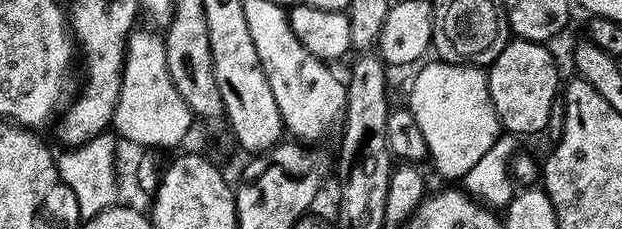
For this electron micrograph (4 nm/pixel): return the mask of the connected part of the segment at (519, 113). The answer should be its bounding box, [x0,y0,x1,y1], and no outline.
[487,40,558,134]

